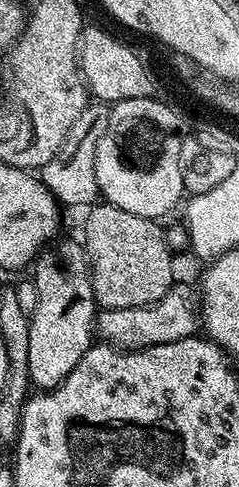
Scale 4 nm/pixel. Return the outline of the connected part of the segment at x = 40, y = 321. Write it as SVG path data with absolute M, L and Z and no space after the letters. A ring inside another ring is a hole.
M60 242L45 247L34 260L38 305L30 313L28 378L36 389L58 387L94 343L98 304L94 297L88 252L79 242Z

